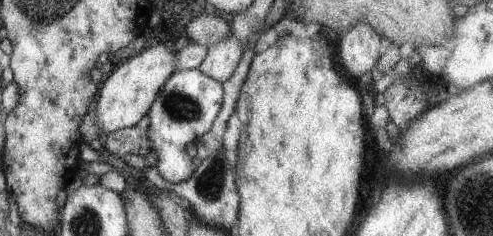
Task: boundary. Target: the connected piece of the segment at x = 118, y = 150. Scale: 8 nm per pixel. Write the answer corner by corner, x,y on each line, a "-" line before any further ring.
145,114
134,126
112,131
102,137
105,151
114,157
145,156
152,149
148,136
150,117

